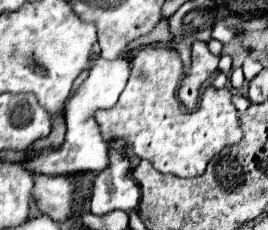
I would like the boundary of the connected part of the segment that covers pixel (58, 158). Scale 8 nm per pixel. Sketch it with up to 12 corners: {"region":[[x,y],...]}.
{"region":[[97,59],[66,100],[65,143],[29,151],[31,173],[99,173],[107,167],[95,111],[111,109],[129,61]]}

